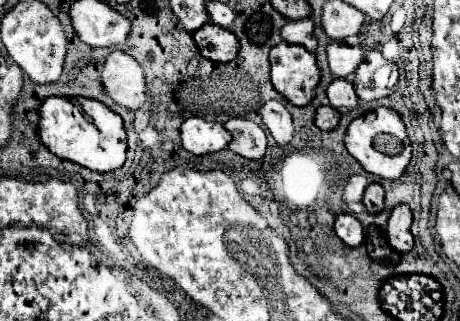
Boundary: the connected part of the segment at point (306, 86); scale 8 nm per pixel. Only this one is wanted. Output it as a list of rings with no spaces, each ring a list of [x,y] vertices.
[[[283,41],[271,49],[269,61],[271,83],[287,101],[303,107],[315,99],[321,69],[313,53],[301,49],[301,45],[289,45]]]

